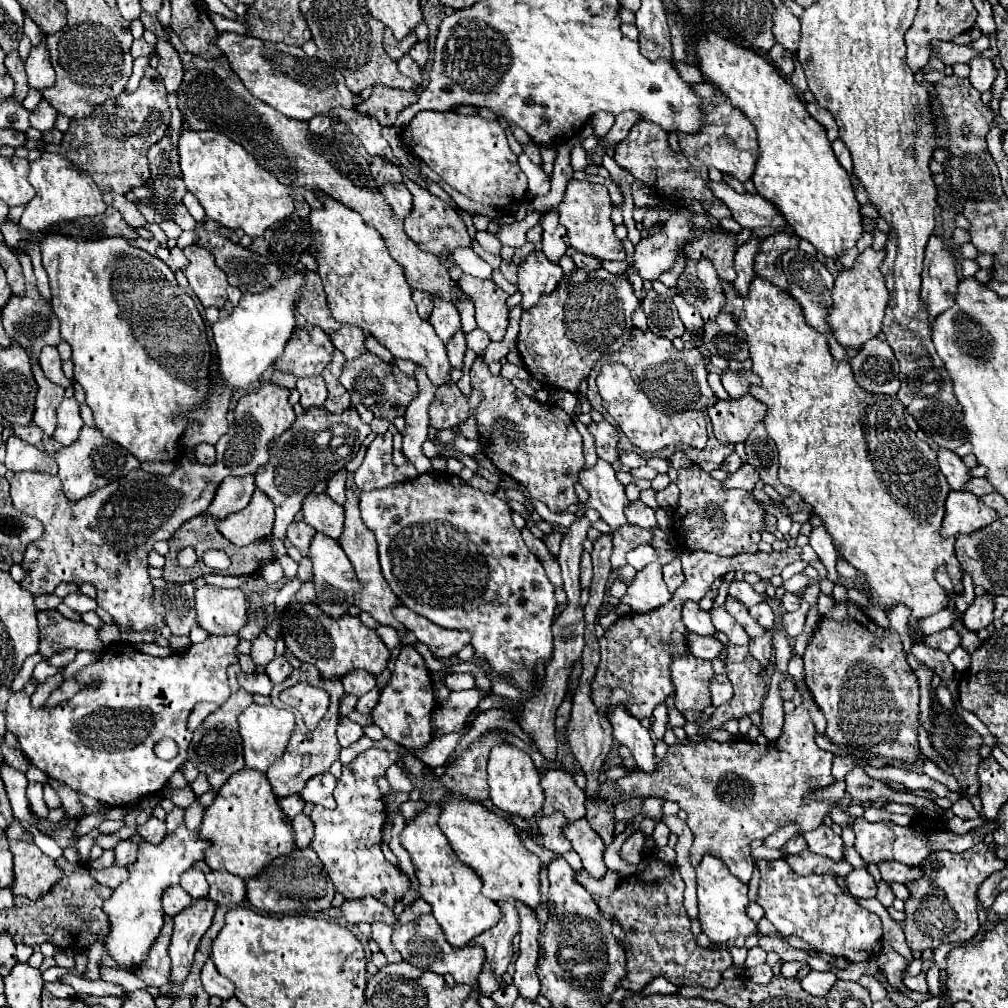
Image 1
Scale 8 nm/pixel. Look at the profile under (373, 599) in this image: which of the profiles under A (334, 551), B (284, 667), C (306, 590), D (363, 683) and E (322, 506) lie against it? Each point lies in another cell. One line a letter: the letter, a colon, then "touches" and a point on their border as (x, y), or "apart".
A: touches (352, 567)
B: apart
C: apart
D: apart
E: touches (343, 521)

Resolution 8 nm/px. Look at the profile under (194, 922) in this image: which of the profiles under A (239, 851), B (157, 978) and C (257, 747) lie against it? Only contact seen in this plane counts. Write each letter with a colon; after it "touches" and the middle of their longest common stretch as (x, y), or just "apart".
A: apart
B: touches (167, 949)
C: apart

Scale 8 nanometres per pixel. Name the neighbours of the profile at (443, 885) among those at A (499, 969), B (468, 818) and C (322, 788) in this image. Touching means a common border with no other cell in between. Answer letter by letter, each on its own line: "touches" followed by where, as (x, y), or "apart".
A: touches (493, 925)
B: touches (459, 859)
C: apart

